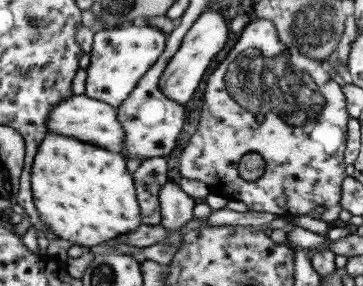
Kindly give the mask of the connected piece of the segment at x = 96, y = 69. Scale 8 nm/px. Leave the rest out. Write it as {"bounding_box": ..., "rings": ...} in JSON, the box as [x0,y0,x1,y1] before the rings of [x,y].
{"bounding_box":[84,24,166,109],"rings":[[[129,24],[94,31],[88,54],[89,65],[84,70],[85,96],[105,102],[116,109],[139,82],[139,78],[159,59],[159,54],[165,48],[166,35],[147,24],[141,27]]]}

